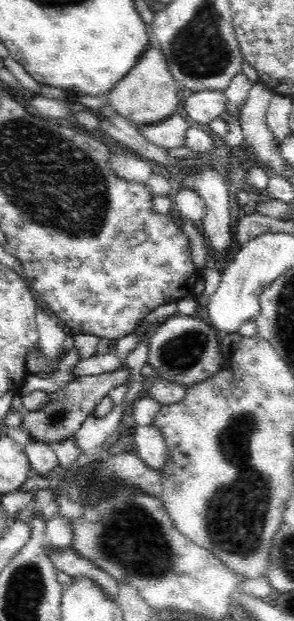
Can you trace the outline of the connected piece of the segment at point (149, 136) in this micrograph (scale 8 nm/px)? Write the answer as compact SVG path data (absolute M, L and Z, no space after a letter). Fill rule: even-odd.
M178 112L157 124L137 128L148 142L166 150L184 147L189 130L186 117Z

